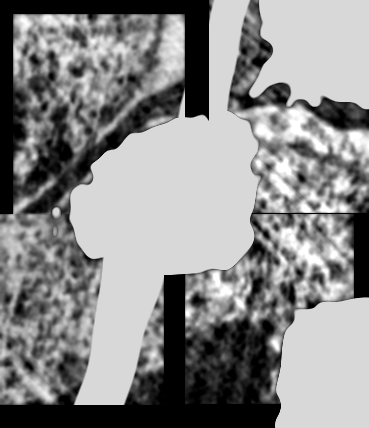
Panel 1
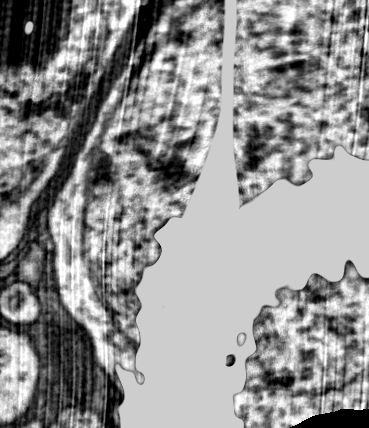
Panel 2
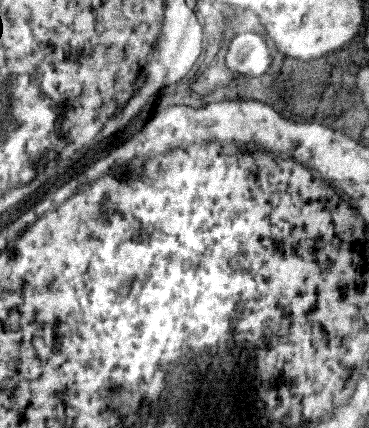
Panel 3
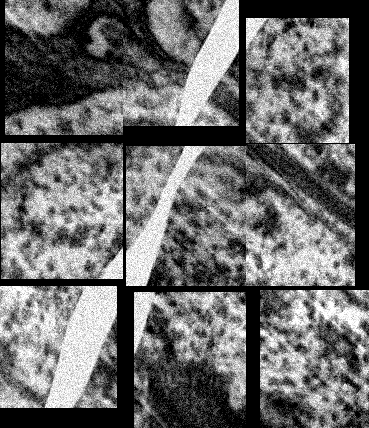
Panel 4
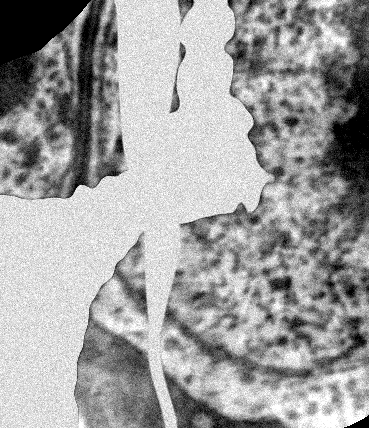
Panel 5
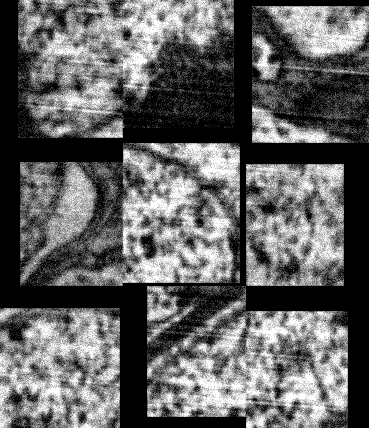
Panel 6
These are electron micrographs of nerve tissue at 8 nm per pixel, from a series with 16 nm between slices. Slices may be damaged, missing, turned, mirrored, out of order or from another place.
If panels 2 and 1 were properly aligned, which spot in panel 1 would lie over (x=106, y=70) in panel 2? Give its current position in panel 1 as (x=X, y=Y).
(x=37, y=201)

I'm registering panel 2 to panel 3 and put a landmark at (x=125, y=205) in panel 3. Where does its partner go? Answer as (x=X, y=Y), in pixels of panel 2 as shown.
(x=132, y=157)

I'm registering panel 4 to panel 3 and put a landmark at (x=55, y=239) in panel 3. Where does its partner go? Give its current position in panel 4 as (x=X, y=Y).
(x=313, y=247)

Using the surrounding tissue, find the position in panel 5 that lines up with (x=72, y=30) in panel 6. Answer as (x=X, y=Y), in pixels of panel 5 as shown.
(x=351, y=272)

